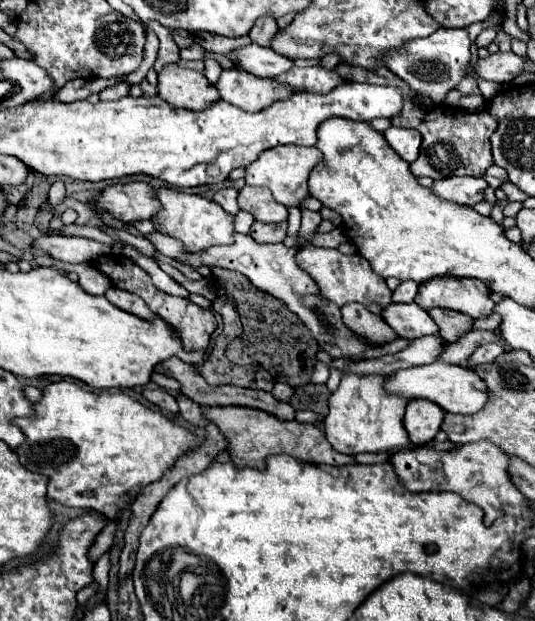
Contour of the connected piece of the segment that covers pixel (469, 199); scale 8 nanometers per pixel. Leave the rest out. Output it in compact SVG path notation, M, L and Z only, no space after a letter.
M448 177L442 181L434 181L430 191L444 201L474 207L478 201L484 199L482 193L486 187L488 185L482 177Z

